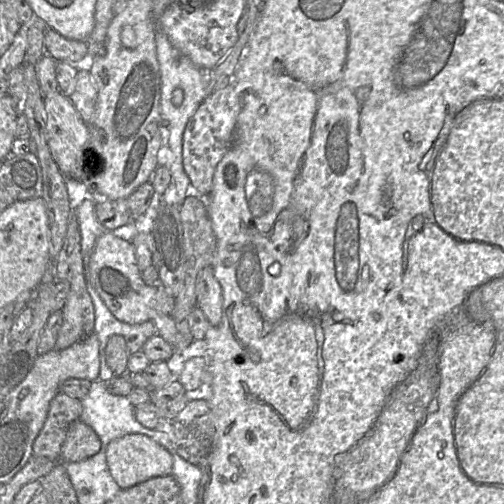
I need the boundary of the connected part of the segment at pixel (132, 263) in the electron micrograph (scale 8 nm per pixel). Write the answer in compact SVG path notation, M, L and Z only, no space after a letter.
M105 231L95 243L85 277L117 319L133 324L153 319L156 288L143 281L132 242Z

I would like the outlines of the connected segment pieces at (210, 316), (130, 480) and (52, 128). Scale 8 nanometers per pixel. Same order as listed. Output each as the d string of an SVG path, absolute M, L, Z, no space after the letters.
M211 266L197 275L195 293L197 306L201 308L211 326L218 325L222 316L222 289Z
M127 434L111 441L107 447L106 459L111 476L122 490L151 478L172 474L172 455L160 444L143 434Z
M60 90L44 95L46 114L46 140L51 155L64 176L80 181L90 181L92 177L84 175L84 165L88 165L90 151L90 132L87 123Z

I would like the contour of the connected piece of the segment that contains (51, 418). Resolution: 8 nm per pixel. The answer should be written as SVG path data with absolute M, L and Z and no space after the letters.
M58 392L51 400L47 418L33 443L33 455L46 457L51 461L60 461L62 444L69 425L80 419L82 403Z

